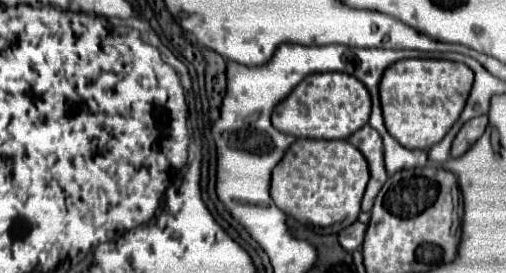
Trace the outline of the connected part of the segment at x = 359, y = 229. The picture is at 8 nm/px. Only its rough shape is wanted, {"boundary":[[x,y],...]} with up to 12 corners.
{"boundary":[[355,221],[339,233],[345,251],[361,247],[365,225]]}

